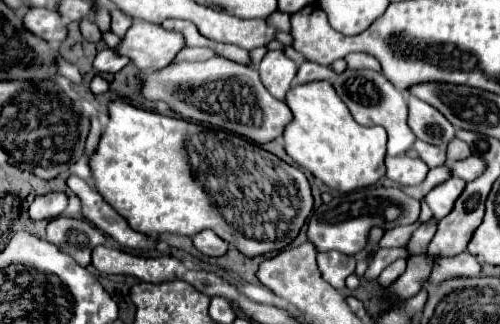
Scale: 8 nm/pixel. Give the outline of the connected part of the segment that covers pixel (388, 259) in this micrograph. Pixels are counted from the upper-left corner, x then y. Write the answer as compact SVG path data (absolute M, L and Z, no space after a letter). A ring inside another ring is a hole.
M399 248L398 254L394 252L393 249L379 249L370 263L368 270L364 274L363 279L371 280L377 278L387 266L397 259L397 257L407 258L408 256L409 254L406 248Z

